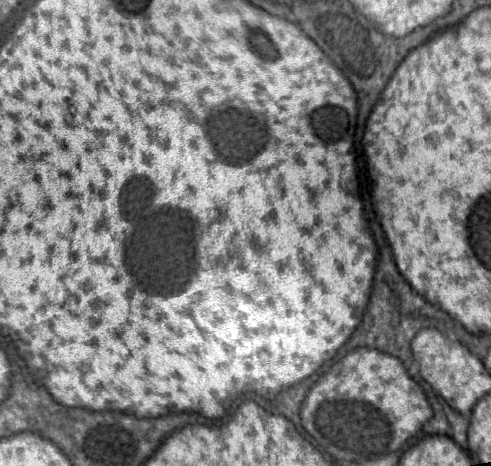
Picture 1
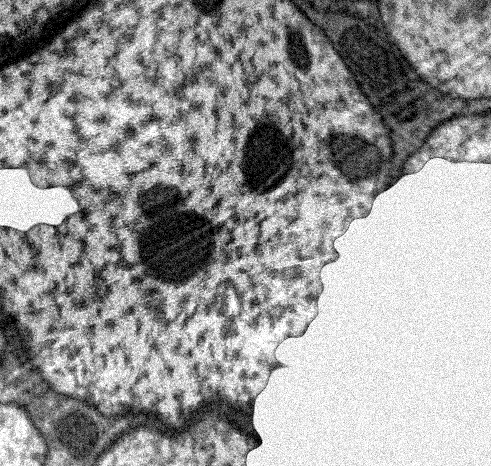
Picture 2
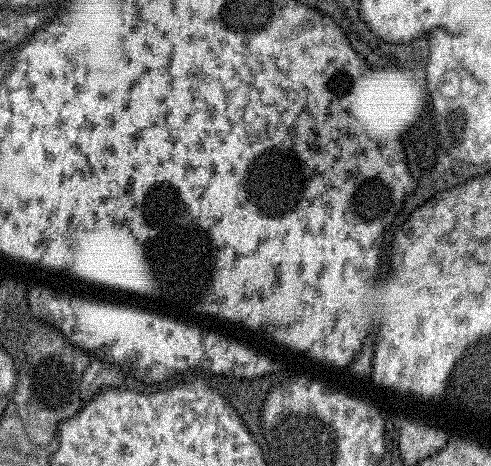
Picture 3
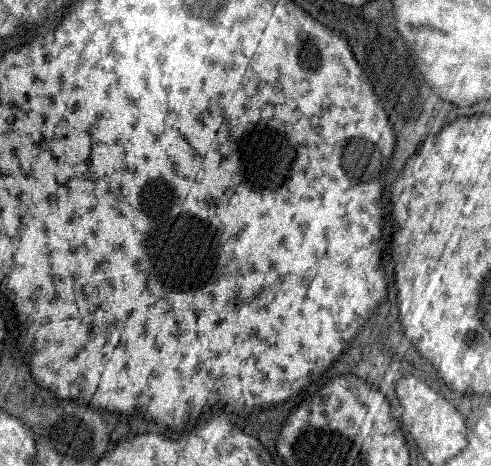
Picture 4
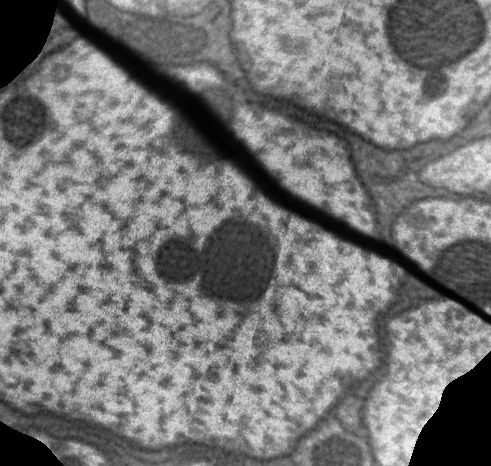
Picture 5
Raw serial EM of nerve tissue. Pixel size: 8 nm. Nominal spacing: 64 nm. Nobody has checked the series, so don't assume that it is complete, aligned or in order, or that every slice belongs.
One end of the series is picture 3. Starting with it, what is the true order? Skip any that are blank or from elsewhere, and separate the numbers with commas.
3, 5, 4, 1, 2

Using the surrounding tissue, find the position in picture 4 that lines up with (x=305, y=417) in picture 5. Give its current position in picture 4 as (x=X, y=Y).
(x=93, y=392)

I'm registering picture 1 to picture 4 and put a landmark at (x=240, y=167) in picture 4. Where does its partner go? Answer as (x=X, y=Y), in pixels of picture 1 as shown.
(x=213, y=149)

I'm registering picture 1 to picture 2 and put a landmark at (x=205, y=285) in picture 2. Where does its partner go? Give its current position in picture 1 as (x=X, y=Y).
(x=201, y=293)

